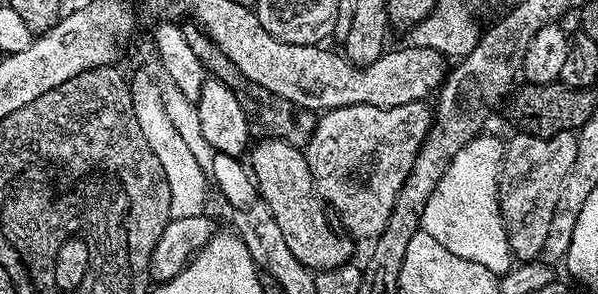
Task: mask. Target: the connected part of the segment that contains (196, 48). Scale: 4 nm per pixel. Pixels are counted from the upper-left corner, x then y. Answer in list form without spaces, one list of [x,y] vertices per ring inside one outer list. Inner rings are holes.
[[[189,19],[186,22],[181,25],[183,39],[187,39],[187,44],[191,46],[195,59],[199,59],[199,63],[212,80],[223,83],[233,92],[235,99],[239,99],[245,114],[251,118],[252,124],[256,128],[258,125],[265,137],[274,137],[292,145],[304,147],[315,131],[318,114],[312,109],[304,109],[267,91],[267,87],[259,87],[259,83],[251,83],[251,79],[247,79],[247,75],[243,75],[243,71],[239,71],[239,67],[235,67],[235,63],[231,63],[231,59],[227,59],[223,51],[219,51],[219,43],[215,43],[215,39],[208,37],[196,21]]]

